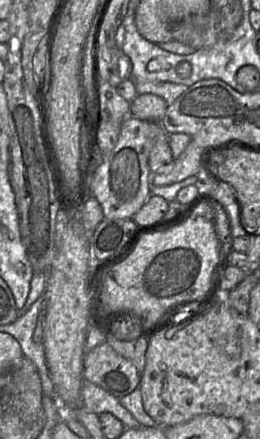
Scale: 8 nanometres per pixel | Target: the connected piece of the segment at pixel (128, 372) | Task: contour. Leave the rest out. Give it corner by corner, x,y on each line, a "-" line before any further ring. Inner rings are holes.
106,341
86,351
83,377
118,399
131,393
140,382
134,364
119,355

